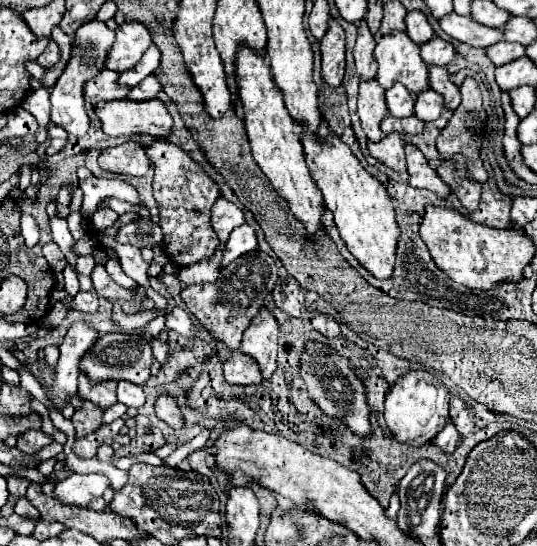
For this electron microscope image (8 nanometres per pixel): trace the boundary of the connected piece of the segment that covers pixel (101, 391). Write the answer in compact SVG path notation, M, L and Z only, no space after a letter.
M85 373L79 375L79 395L83 399L97 403L101 409L111 407L117 401L115 391L117 391L117 381L113 379L109 383L89 383L89 377Z

